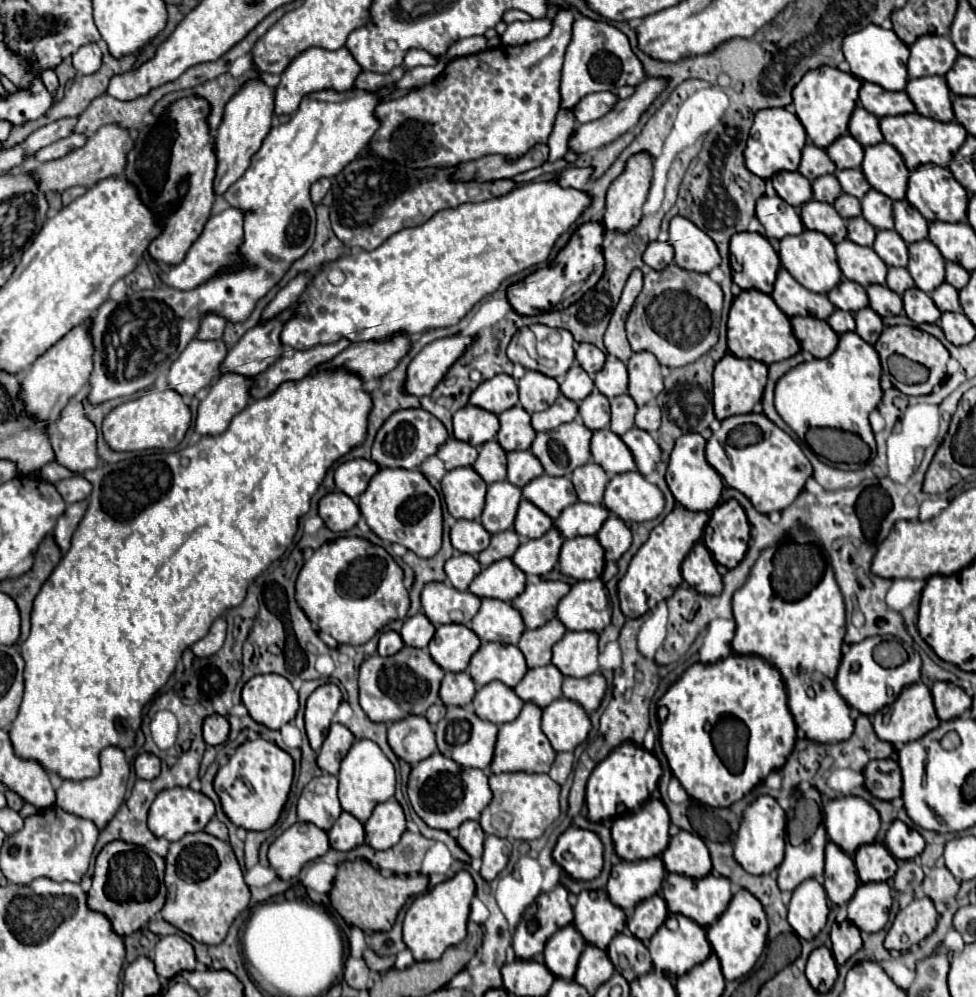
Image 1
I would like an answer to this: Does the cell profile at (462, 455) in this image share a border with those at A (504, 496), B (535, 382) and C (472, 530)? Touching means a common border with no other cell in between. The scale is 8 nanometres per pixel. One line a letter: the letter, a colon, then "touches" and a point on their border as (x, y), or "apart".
A: apart
B: apart
C: apart

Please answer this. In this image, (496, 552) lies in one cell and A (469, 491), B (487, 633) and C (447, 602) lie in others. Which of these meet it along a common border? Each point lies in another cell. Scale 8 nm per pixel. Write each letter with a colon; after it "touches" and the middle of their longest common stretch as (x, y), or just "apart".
A: apart
B: apart
C: apart

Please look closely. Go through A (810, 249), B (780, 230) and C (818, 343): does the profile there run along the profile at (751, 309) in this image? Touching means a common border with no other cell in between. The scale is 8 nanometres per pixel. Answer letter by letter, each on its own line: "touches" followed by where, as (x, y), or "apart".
A: apart
B: apart
C: touches (794, 334)

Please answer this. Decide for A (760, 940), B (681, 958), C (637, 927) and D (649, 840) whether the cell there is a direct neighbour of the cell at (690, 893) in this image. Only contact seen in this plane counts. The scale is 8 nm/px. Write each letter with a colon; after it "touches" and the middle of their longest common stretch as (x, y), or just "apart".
A: touches (723, 910)
B: touches (691, 918)
C: touches (666, 904)
D: apart

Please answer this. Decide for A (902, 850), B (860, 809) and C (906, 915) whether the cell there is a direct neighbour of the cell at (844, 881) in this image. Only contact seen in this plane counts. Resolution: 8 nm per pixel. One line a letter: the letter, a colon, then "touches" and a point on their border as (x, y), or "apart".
A: apart
B: touches (840, 847)
C: apart

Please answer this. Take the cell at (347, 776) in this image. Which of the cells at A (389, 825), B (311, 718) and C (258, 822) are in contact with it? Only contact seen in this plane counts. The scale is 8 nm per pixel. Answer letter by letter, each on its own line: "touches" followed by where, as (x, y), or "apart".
A: touches (376, 805)
B: apart
C: apart

